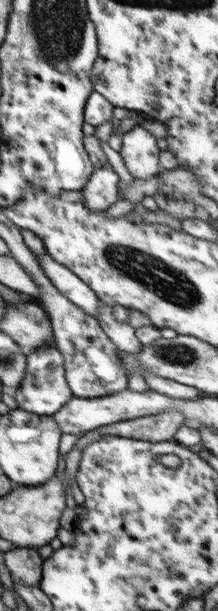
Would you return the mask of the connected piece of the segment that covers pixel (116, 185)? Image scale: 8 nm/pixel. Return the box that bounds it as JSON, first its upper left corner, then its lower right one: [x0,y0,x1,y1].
[83,166,120,211]

